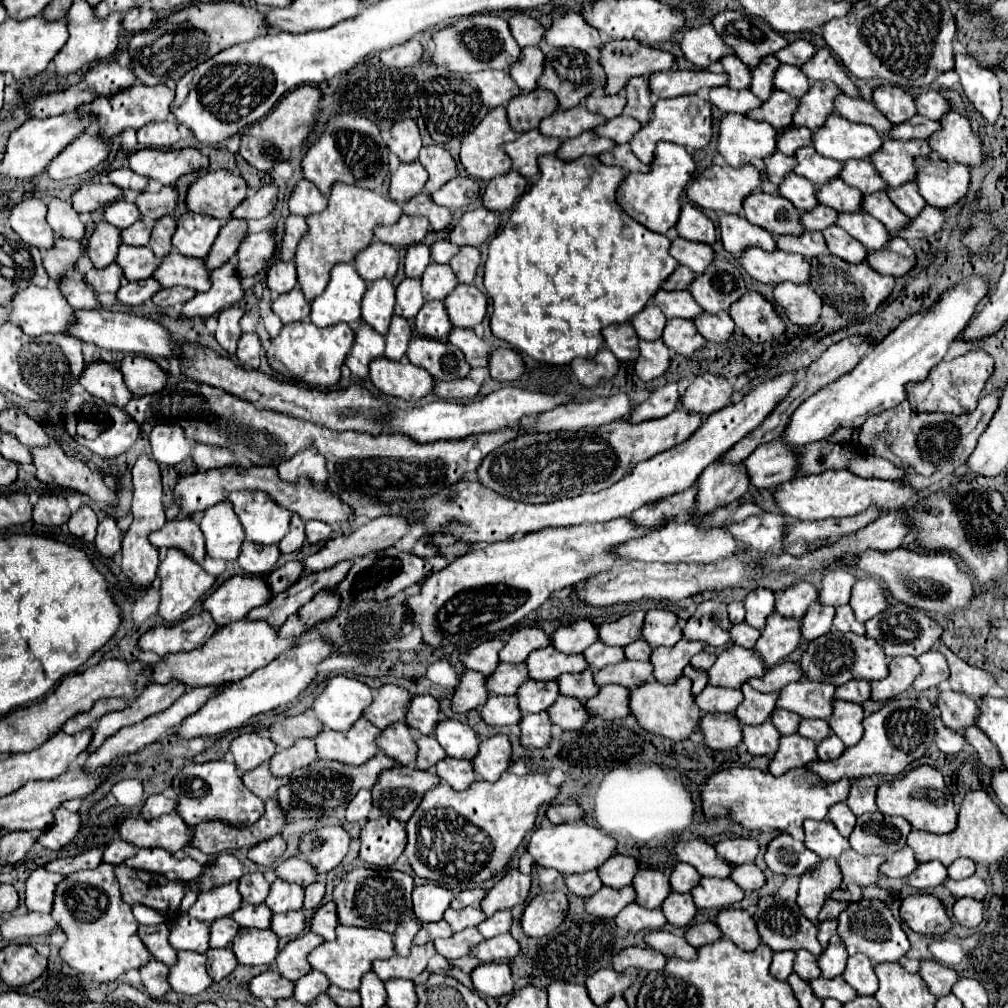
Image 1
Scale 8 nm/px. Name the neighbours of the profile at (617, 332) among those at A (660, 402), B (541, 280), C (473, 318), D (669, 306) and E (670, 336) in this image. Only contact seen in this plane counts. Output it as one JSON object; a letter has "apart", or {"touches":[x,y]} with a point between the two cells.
{"A":"apart","B":{"touches":[610,325]},"C":"apart","D":"apart","E":"apart"}

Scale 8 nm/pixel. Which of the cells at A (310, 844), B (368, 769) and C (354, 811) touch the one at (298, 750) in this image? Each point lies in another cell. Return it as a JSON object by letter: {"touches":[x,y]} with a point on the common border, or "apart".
{"A":"apart","B":{"touches":[303,767]},"C":"apart"}

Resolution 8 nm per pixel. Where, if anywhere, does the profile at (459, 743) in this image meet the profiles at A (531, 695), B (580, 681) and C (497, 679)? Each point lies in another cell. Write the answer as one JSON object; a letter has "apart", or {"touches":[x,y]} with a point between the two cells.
{"A":"apart","B":"apart","C":"apart"}

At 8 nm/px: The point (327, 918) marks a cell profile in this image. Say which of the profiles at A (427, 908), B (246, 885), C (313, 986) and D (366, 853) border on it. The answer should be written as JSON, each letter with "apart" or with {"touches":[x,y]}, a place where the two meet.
{"A":"apart","B":"apart","C":"apart","D":"apart"}

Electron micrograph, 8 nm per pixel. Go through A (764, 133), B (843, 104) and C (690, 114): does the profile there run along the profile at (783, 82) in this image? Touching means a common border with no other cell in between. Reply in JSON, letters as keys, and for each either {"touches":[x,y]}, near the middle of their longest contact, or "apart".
{"A":"apart","B":"apart","C":"apart"}

